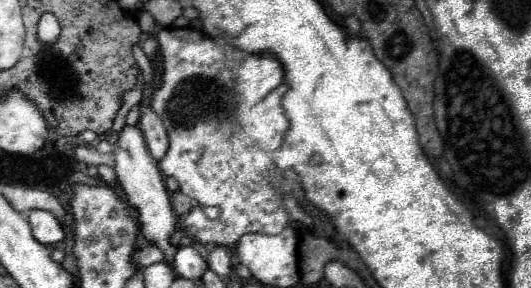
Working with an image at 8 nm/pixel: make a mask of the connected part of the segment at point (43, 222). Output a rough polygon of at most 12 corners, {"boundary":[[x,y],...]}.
{"boundary":[[31,210],[29,224],[41,244],[65,238],[61,222],[47,210]]}

